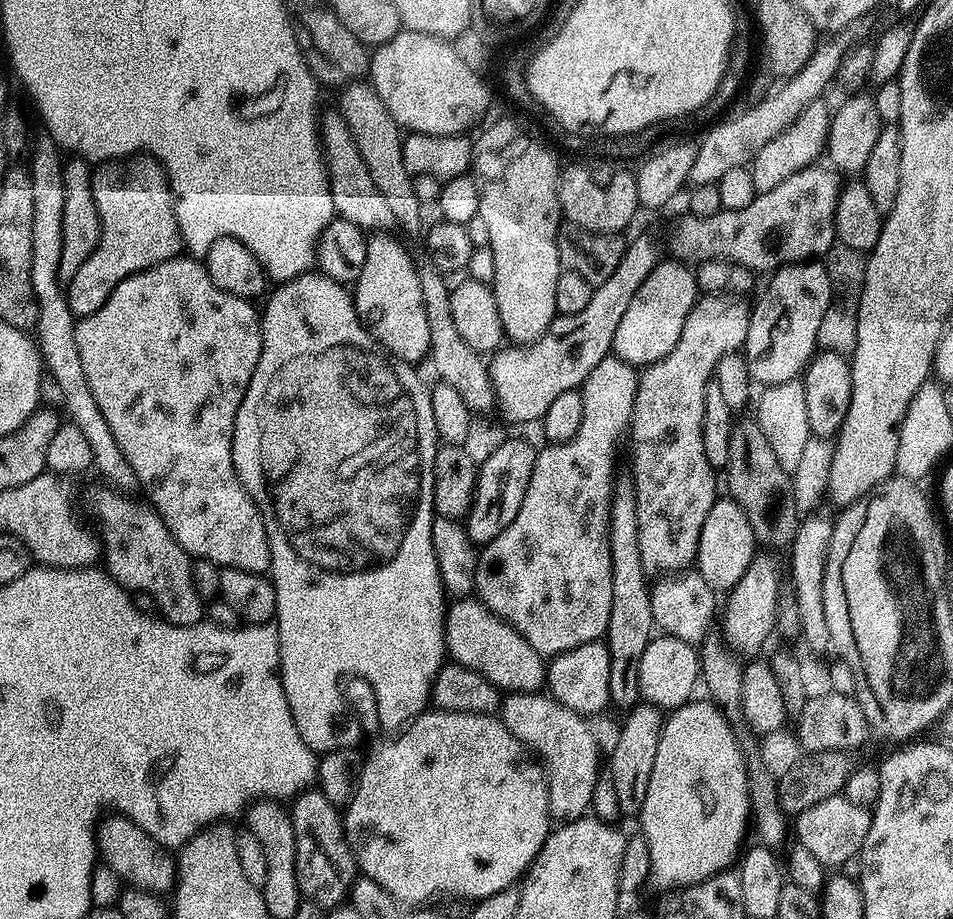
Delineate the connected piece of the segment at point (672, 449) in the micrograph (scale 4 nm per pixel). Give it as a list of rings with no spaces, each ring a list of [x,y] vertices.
[[[704,294],[690,310],[682,327],[681,340],[670,354],[654,361],[639,373],[638,394],[634,402],[630,441],[632,469],[638,506],[638,550],[642,550],[642,566],[649,577],[659,578],[691,569],[696,562],[698,542],[702,538],[702,522],[710,514],[710,506],[718,499],[717,469],[706,462],[702,447],[702,418],[706,402],[706,386],[713,383],[718,362],[731,352],[740,352],[750,330],[752,308],[740,294]]]

